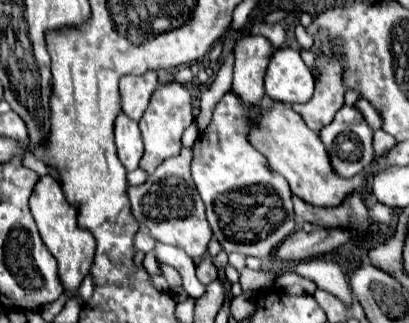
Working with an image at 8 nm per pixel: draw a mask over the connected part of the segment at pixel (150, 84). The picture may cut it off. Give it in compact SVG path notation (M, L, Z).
M145 72L141 76L123 76L119 80L119 92L121 92L121 100L123 100L123 112L139 122L151 94L157 90L159 80L157 80L157 72Z

